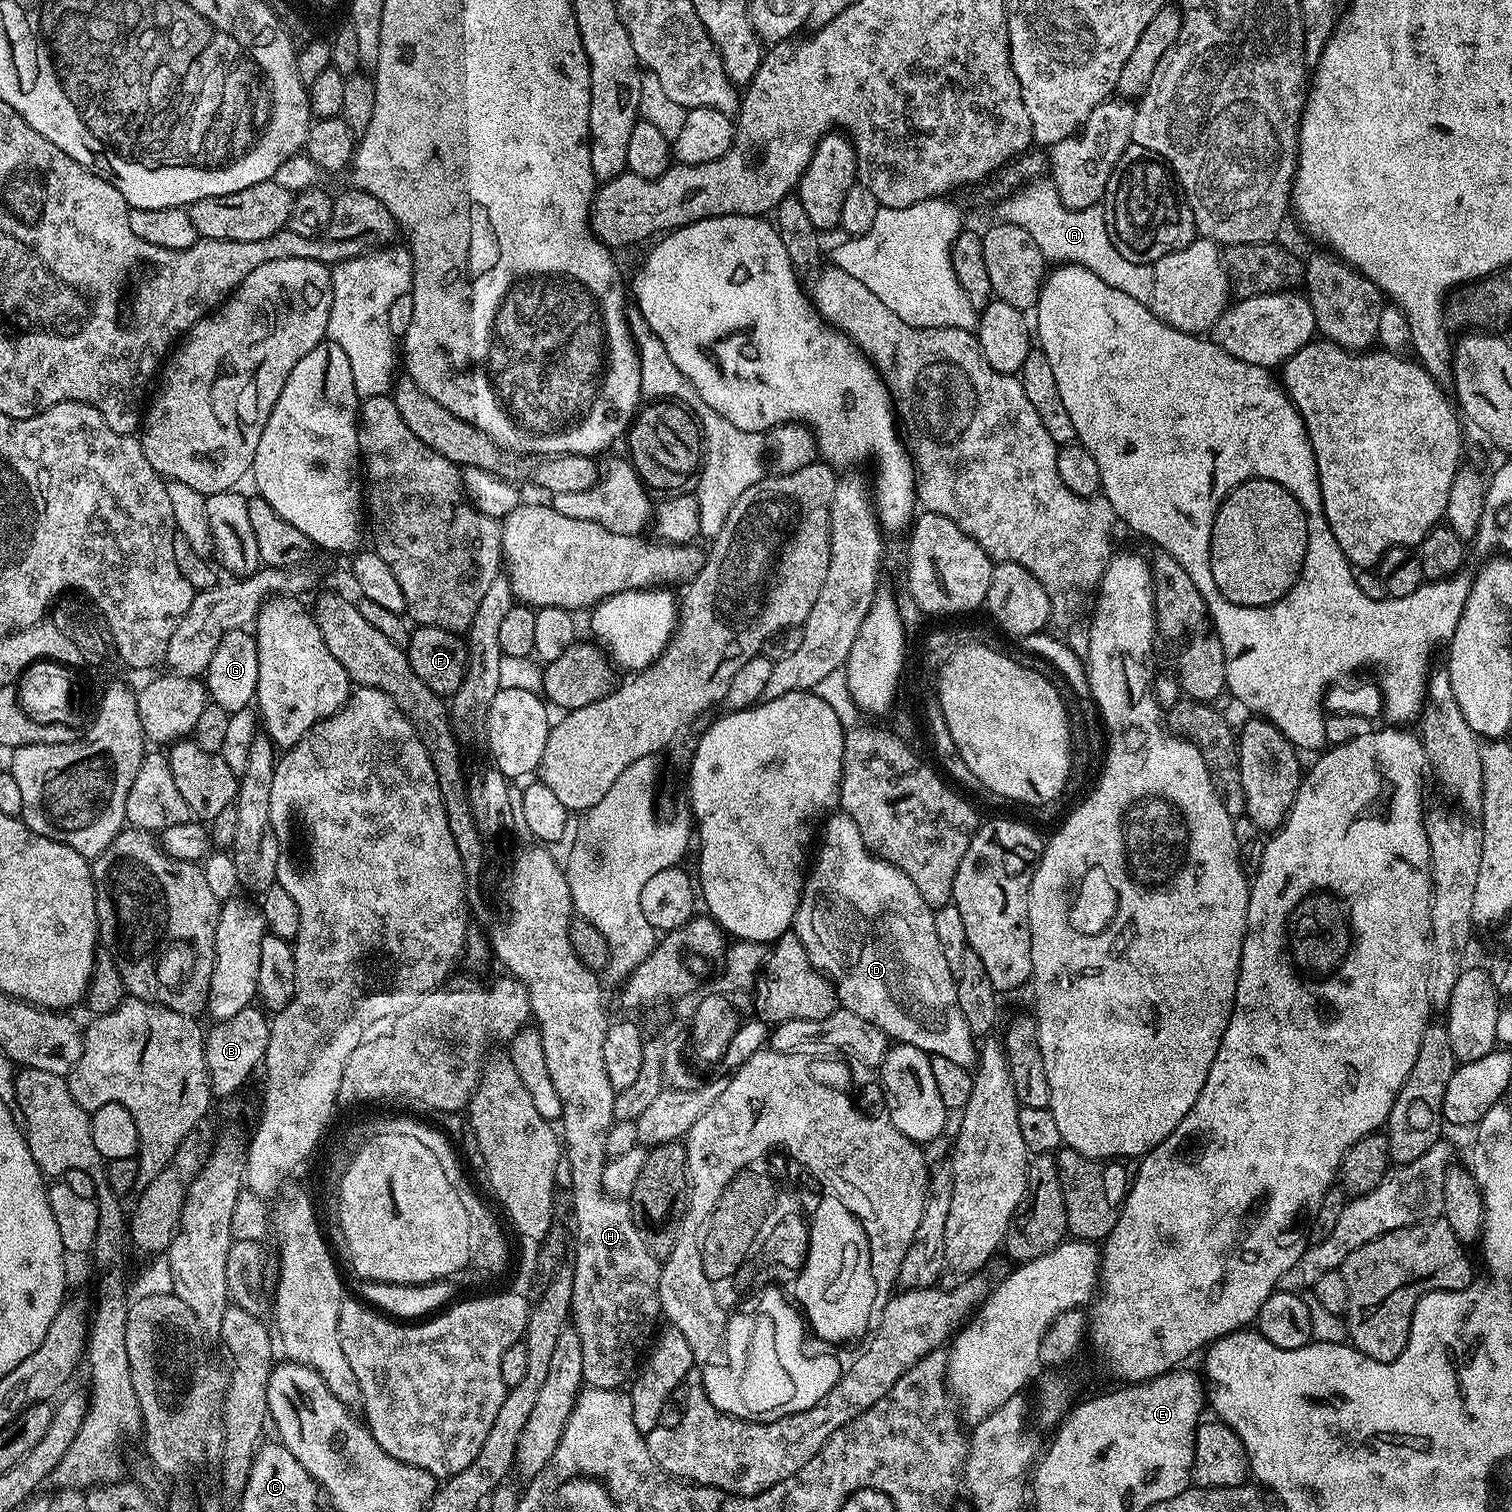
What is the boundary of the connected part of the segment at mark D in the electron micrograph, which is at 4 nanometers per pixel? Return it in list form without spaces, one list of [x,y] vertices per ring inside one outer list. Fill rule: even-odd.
[[[840,810],[835,814],[829,815],[823,821],[822,832],[823,828],[824,837],[820,840],[820,849],[817,852],[815,849],[810,871],[804,881],[804,889],[798,902],[796,923],[794,925],[795,939],[802,942],[802,946],[808,955],[809,965],[815,971],[827,977],[831,987],[832,984],[836,987],[836,996],[840,999],[838,1001],[839,1007],[858,1014],[858,1018],[878,1026],[889,1038],[895,1038],[901,1044],[909,1044],[923,1052],[931,1050],[937,1056],[950,1058],[950,1062],[958,1062],[958,1066],[971,1069],[978,1060],[978,1044],[973,1037],[970,1026],[967,1025],[966,1017],[962,1014],[961,1007],[958,1006],[957,977],[952,975],[950,966],[946,966],[946,958],[942,954],[942,946],[938,946],[938,933],[934,931],[934,918],[936,917],[934,909],[924,901],[922,894],[918,894],[918,886],[914,886],[914,882],[910,882],[910,878],[906,878],[906,874],[902,874],[902,870],[898,870],[898,866],[886,862],[881,856],[875,856],[865,846],[862,842],[862,836],[858,834],[858,826],[854,826],[854,820],[846,815],[844,811]]]

